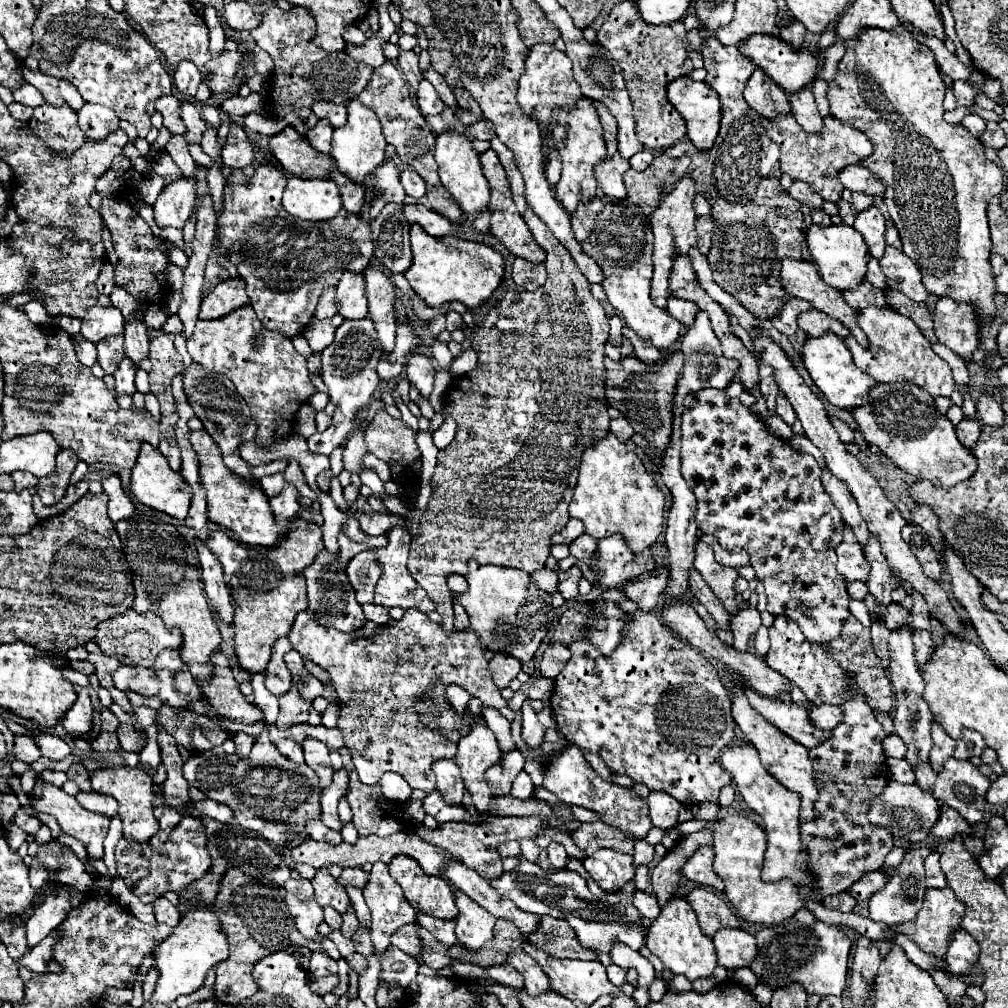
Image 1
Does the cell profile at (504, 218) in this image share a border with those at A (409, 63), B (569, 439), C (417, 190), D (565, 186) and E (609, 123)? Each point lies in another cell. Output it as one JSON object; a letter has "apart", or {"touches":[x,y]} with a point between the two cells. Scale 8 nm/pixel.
{"A":"apart","B":{"touches":[534,237]},"C":"apart","D":"apart","E":"apart"}

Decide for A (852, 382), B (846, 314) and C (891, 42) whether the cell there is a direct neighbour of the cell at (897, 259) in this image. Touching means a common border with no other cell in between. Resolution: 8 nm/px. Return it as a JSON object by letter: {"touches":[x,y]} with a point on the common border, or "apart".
{"A":"apart","B":"apart","C":{"touches":[918,269]}}

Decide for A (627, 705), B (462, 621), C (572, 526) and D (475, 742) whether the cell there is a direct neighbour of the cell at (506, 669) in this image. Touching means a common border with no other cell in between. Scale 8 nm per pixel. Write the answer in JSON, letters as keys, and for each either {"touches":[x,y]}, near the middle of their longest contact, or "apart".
{"A":"apart","B":"apart","C":"apart","D":"apart"}

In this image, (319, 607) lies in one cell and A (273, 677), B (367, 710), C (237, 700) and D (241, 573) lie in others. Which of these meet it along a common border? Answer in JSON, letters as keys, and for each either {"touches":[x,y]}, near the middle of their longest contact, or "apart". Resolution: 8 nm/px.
{"A":"apart","B":{"touches":[333,627]},"C":"apart","D":{"touches":[305,577]}}

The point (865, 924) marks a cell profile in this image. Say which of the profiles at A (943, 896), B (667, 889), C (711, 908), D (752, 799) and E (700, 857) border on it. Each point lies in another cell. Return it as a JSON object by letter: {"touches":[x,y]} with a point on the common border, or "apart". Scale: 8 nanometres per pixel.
{"A":{"touches":[882,937]},"B":{"touches":[711,835]},"C":{"touches":[731,907]},"D":{"touches":[763,863]},"E":{"touches":[714,871]}}

